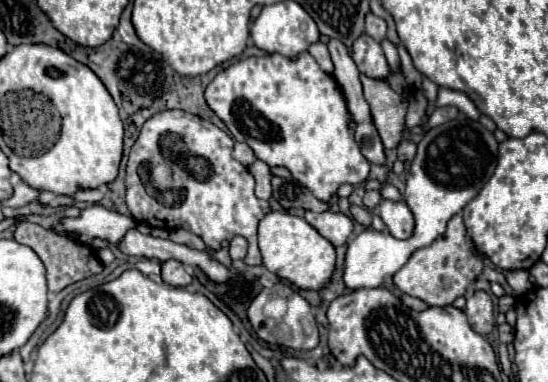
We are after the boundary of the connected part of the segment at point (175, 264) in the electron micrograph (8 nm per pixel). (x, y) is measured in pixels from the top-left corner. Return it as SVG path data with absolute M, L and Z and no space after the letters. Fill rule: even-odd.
M166 260L162 264L162 278L164 278L166 284L178 286L178 288L188 286L192 282L192 276L186 272L184 264L178 262L178 260Z

